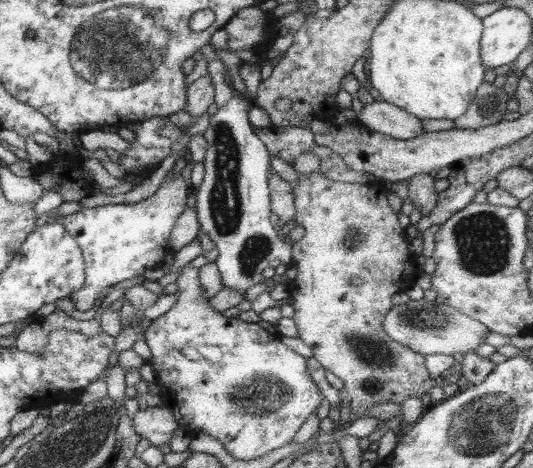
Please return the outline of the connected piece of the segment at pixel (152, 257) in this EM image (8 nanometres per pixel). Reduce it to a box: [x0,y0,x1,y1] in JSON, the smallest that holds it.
[61,175,191,313]

